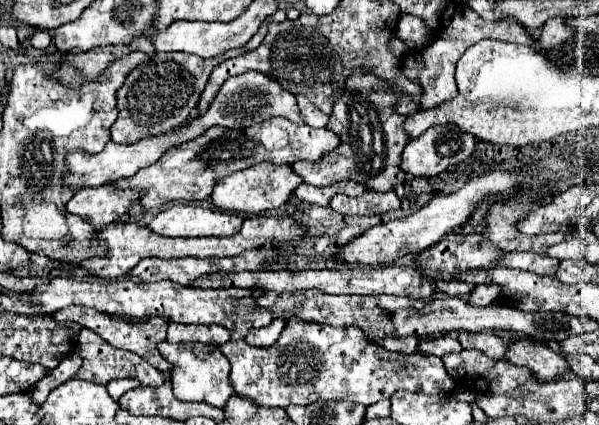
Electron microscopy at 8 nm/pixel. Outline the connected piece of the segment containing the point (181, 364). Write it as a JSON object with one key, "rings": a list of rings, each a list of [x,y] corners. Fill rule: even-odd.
{"rings":[[[164,340],[158,344],[158,352],[172,364],[170,382],[176,398],[186,402],[206,402],[212,406],[224,406],[234,394],[234,388],[230,386],[230,364],[228,358],[218,350],[218,346],[200,342],[170,344]]]}

